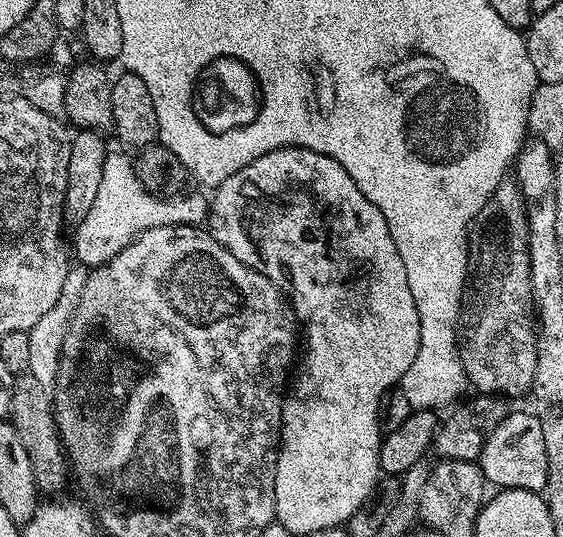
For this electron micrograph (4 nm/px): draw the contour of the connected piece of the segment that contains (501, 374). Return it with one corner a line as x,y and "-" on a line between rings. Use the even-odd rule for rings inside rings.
503,180
488,203
470,222
468,234
468,272
462,299
458,354
466,380
482,395
497,395
503,399
522,397
531,392
536,379
536,310
530,294
530,252
526,242
526,207
517,184

